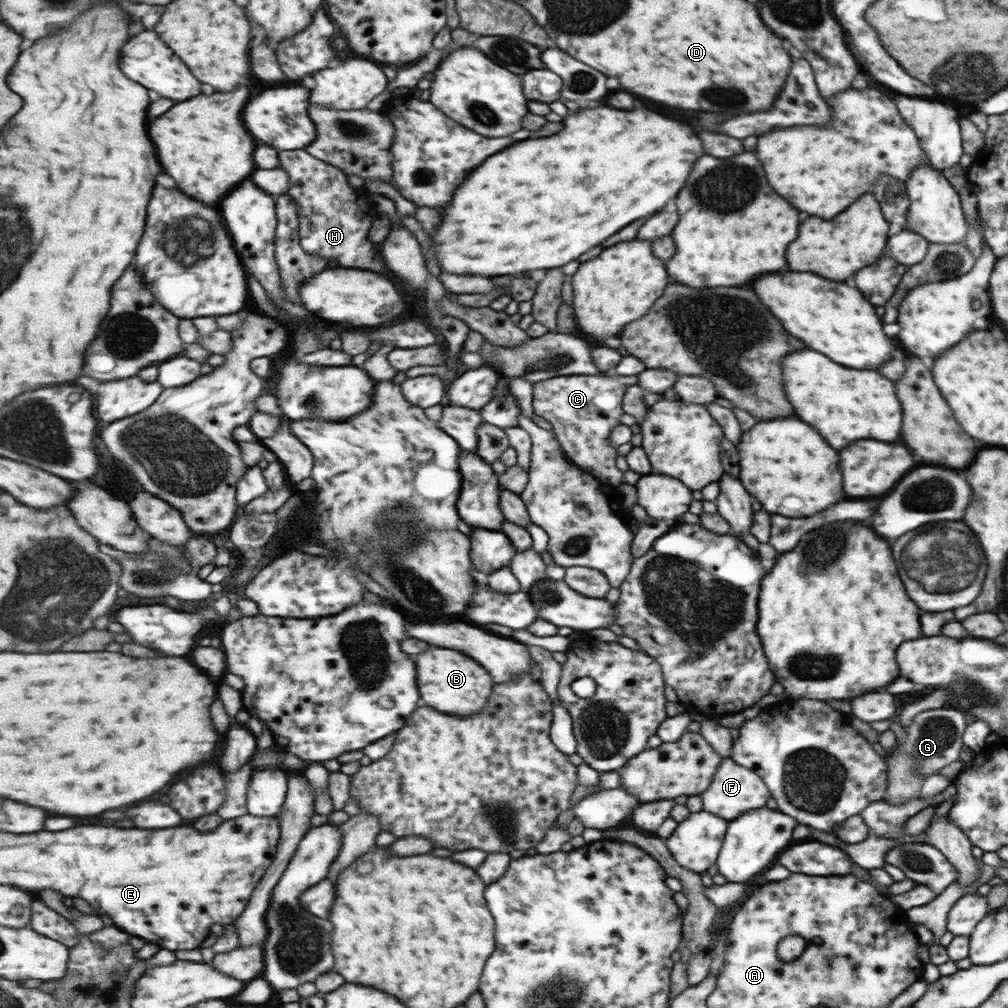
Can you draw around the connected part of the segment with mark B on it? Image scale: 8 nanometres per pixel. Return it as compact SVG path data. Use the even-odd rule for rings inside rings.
M435 646L429 648L427 652L417 654L415 658L417 658L417 670L421 682L421 696L427 702L427 706L433 706L445 714L469 716L469 714L477 714L487 704L496 683L493 675L473 658L457 650L445 650Z

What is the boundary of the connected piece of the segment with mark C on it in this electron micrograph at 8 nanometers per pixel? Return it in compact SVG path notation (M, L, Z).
M637 375L633 376L557 376L533 384L534 412L552 425L552 431L560 441L568 459L597 480L611 487L617 487L623 474L617 466L617 456L621 450L608 442L609 433L619 424L621 398L625 389L637 385Z

